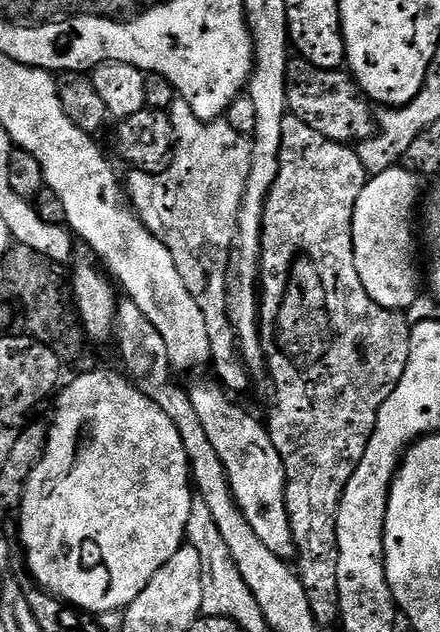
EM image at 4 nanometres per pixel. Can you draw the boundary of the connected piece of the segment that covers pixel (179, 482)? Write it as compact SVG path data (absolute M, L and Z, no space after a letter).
M90 371L79 379L67 382L57 396L58 404L54 407L54 420L49 420L46 433L46 452L40 457L36 469L26 482L24 497L18 519L18 531L22 534L22 547L26 550L26 567L35 584L43 591L49 591L57 599L77 607L83 613L94 611L121 612L136 599L146 585L174 553L184 545L188 513L192 513L192 505L196 498L196 491L190 478L190 462L188 453L184 449L184 441L180 441L180 433L172 420L160 409L160 405L153 403L139 387L134 386L125 374L117 375L114 371Z

